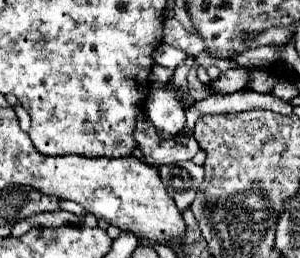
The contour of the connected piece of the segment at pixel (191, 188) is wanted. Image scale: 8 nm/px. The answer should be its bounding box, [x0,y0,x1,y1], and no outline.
[159,162,203,214]

